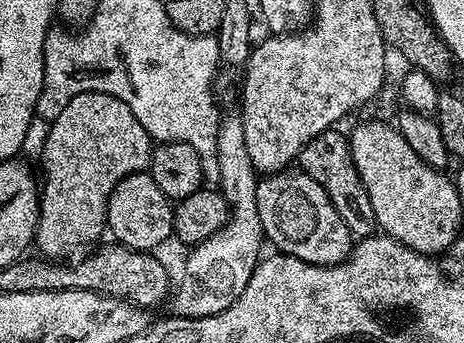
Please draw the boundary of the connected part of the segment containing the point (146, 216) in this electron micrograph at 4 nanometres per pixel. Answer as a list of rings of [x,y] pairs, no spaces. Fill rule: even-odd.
[[[147,171],[132,173],[126,179],[122,179],[114,187],[106,206],[108,212],[108,229],[113,233],[119,244],[127,249],[139,249],[141,251],[156,251],[167,237],[173,236],[172,210],[173,202],[169,201],[158,183],[154,183],[152,176]]]

